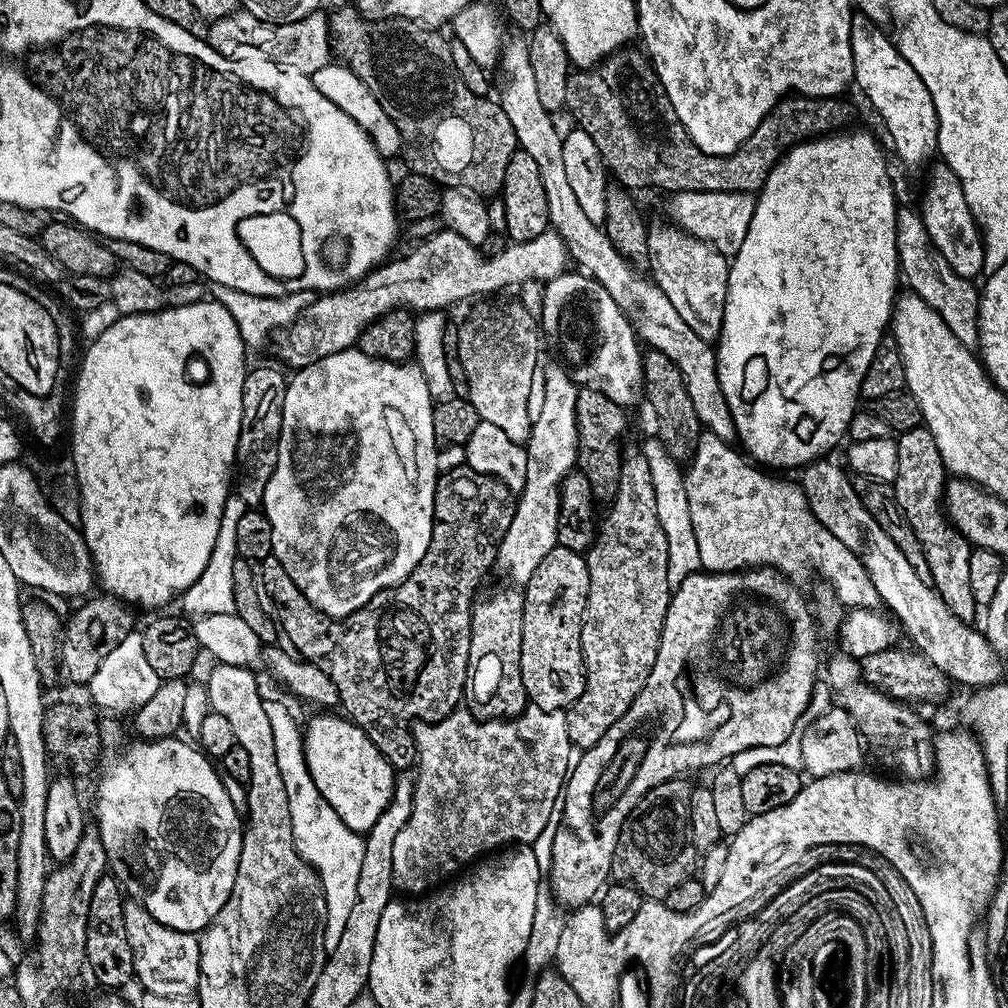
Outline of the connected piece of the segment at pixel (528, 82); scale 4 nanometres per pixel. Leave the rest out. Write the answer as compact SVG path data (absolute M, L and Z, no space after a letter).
M520 39L512 40L509 44L507 41L503 45L502 68L504 64L504 76L508 81L504 84L504 93L498 96L498 103L503 106L506 118L510 118L510 126L514 126L519 151L530 154L530 158L534 158L534 163L538 166L538 174L542 174L542 186L546 186L546 206L548 207L551 227L568 245L568 254L574 261L575 267L584 275L598 281L606 290L606 294L610 294L610 298L614 298L614 302L618 302L618 306L626 314L628 321L632 323L632 329L636 331L637 337L648 348L662 350L662 354L666 354L666 358L670 358L670 362L674 362L674 366L678 366L678 370L686 382L686 394L690 394L690 403L694 405L699 425L723 440L735 441L736 427L733 415L730 414L730 406L726 406L726 394L722 394L722 386L718 382L715 347L709 341L698 338L698 334L694 334L694 330L690 330L690 326L686 326L686 322L679 316L678 310L674 310L670 298L666 298L666 294L662 294L662 290L656 285L655 280L647 275L644 275L645 277L639 276L636 273L639 271L610 242L603 227L590 222L590 218L586 218L586 214L582 214L582 206L578 206L578 198L574 198L574 190L570 190L570 182L566 182L566 166L562 163L561 129L558 130L552 125L553 117L542 106L542 102L538 98L538 89L534 83L534 70L530 67L528 42L527 39Z

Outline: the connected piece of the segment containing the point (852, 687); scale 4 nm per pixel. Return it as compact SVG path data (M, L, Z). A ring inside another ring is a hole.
M839 655L828 664L828 684L836 695L835 703L847 710L848 717L858 726L859 735L866 741L867 747L876 751L882 763L896 764L897 770L904 775L901 777L931 777L934 772L934 732L928 729L929 725L905 703L864 683L861 665L853 657Z

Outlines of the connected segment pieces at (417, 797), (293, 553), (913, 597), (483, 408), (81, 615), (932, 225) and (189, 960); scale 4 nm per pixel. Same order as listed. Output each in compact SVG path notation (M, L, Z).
M460 706L445 720L420 722L413 727L418 767L414 772L414 802L410 818L398 838L394 838L392 887L397 893L427 893L424 891L435 889L443 876L459 873L460 864L471 865L505 846L531 846L542 833L549 831L548 823L552 820L552 811L555 808L557 811L574 756L573 745L567 739L540 740L540 735L551 726L552 720L547 712L529 711L519 717L519 732L511 719L477 720L467 707Z
M356 346L342 350L338 354L330 354L330 358L322 358L310 366L293 371L291 375L282 402L282 430L276 447L276 465L274 474L270 474L270 482L266 482L262 510L266 518L270 518L272 555L278 558L282 570L290 574L294 586L298 586L300 593L319 612L333 619L343 619L345 616L352 616L382 590L393 588L395 584L403 582L416 569L418 562L422 562L430 546L432 525L436 523L434 502L438 479L438 471L436 472L438 441L434 434L432 417L434 399L427 389L426 378L423 377L423 372L416 362L396 363L379 360L368 357Z
M821 458L804 465L798 472L798 483L804 492L808 509L816 523L820 524L846 550L853 552L862 562L864 572L874 586L879 603L885 604L896 615L895 623L904 627L908 640L913 649L926 657L949 681L969 684L969 689L985 688L1002 680L1004 668L998 662L998 657L992 651L983 631L976 632L965 621L950 614L950 606L942 602L928 580L918 578L914 566L906 562L906 554L894 546L890 534L874 522L870 510L862 506L860 495L856 493L853 477L843 467L839 468L832 458Z
M504 298L493 299L496 300L493 304L482 305L477 312L472 312L465 318L464 325L456 332L456 349L468 379L466 399L472 403L481 420L490 422L490 426L498 426L498 430L503 430L506 438L510 438L510 442L527 445L528 436L532 432L527 403L530 397L530 382L538 371L539 364L536 363L540 360L542 336L533 313L532 316L528 313L526 305L519 304L516 300L500 299Z
M104 594L101 597L101 600L89 599L84 602L89 604L82 605L69 620L67 617L66 627L62 632L58 672L72 684L87 685L117 641L122 641L137 627L135 616L137 613L133 605L125 600L119 600L117 596Z
M936 162L931 165L931 170L928 185L924 188L924 197L918 203L920 217L923 218L926 230L934 246L938 246L942 258L950 262L950 270L954 270L954 274L962 278L972 280L984 272L984 238L980 226L966 202L960 179L952 173L948 165Z
M129 899L124 905L126 938L130 942L134 976L140 979L144 992L170 998L191 997L200 986L200 941L187 932L162 926L152 917L139 899Z

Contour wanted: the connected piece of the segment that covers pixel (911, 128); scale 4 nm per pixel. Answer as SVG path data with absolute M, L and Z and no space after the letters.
M860 11L851 18L851 54L854 58L853 83L868 98L884 120L897 156L910 172L918 172L935 157L938 134L937 111L926 84L910 62L902 57L893 39L877 23Z

